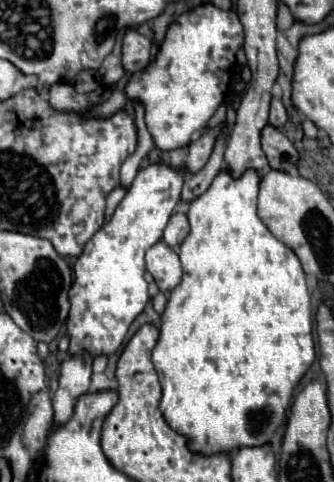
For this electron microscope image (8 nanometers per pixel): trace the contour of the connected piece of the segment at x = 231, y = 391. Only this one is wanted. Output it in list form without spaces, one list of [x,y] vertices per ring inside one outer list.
[[[246,170],[242,178],[234,180],[228,172],[220,172],[210,188],[198,196],[190,208],[188,208],[188,220],[190,220],[190,234],[180,246],[180,262],[184,268],[182,282],[170,292],[166,310],[160,318],[160,338],[154,346],[152,364],[158,372],[160,384],[162,384],[162,402],[160,410],[164,414],[164,420],[172,430],[188,438],[188,450],[196,454],[222,454],[222,452],[234,452],[240,446],[266,446],[272,442],[272,436],[278,432],[278,428],[286,420],[286,408],[290,404],[290,398],[294,394],[296,384],[306,374],[314,360],[314,340],[312,340],[312,308],[310,308],[310,294],[306,286],[306,276],[300,266],[298,256],[284,246],[280,240],[272,236],[272,232],[264,226],[264,222],[256,214],[256,198],[258,198],[258,184],[260,176],[254,170]]]

